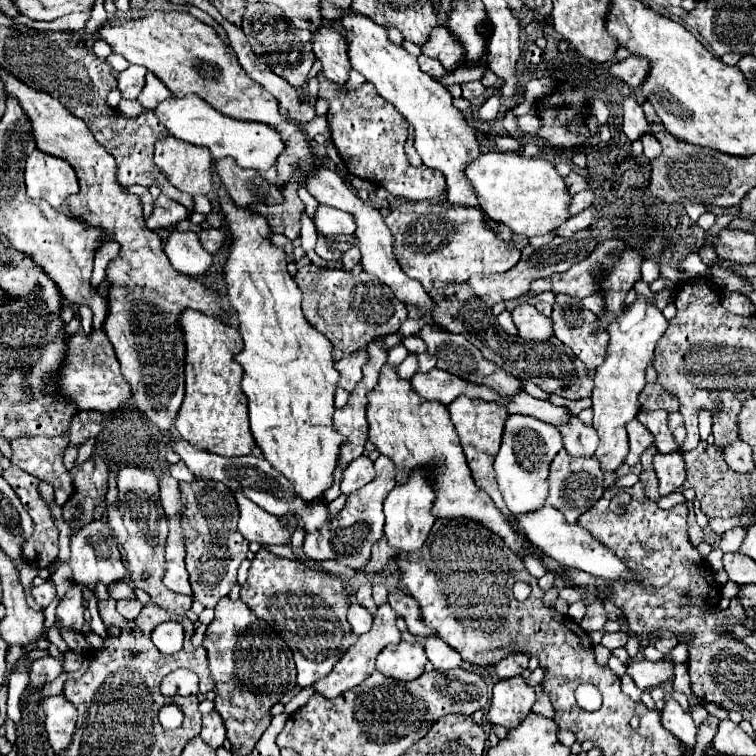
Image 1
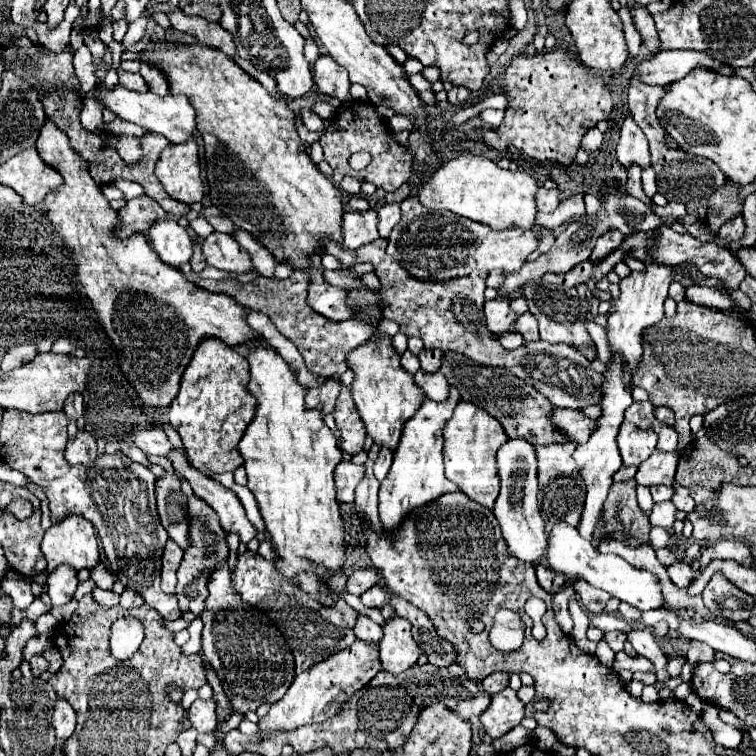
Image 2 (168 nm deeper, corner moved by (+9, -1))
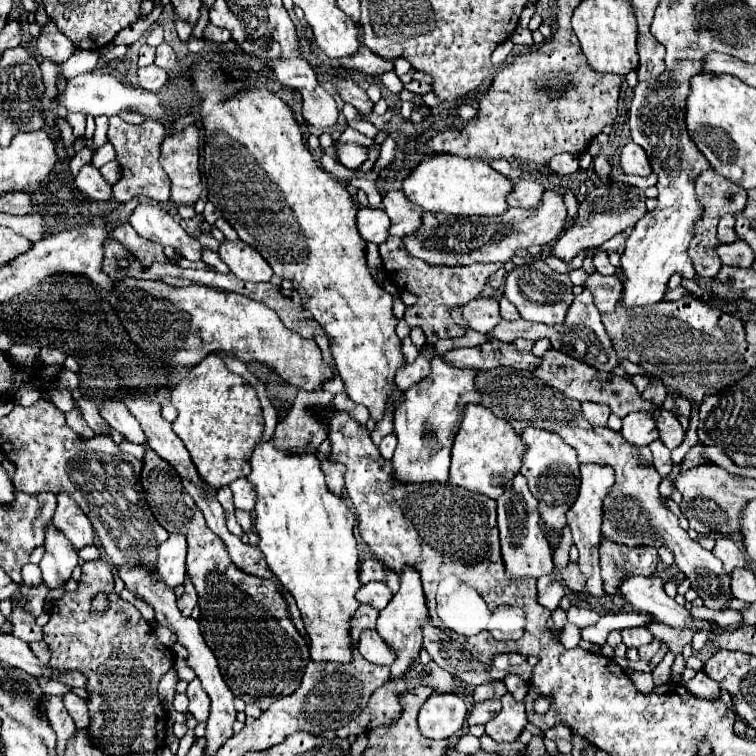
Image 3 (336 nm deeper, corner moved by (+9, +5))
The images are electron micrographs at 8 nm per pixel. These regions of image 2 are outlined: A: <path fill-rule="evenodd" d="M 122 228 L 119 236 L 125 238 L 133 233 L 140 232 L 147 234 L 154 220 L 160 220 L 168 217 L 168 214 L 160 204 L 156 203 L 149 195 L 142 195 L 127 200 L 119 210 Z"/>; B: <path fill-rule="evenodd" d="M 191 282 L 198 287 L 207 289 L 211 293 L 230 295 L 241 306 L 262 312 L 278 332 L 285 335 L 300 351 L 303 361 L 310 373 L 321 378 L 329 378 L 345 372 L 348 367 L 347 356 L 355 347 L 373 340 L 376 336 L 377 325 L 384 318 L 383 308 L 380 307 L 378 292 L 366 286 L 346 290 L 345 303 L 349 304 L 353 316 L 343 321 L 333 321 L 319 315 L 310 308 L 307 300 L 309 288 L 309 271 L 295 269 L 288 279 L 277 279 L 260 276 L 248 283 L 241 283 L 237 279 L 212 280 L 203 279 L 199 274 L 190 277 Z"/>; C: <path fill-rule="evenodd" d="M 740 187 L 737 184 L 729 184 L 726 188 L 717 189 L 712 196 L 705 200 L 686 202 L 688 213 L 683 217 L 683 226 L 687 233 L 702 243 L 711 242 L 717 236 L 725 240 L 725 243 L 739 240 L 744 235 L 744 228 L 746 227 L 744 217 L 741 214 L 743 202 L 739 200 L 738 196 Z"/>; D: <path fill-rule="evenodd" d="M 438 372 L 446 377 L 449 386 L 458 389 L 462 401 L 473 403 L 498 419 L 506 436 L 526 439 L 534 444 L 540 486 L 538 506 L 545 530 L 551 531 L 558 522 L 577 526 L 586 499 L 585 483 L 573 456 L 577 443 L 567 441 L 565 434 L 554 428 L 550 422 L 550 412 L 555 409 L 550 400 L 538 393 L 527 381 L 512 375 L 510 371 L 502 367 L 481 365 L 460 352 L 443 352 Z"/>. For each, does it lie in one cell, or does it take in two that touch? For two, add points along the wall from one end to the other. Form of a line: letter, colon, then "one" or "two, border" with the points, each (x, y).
A: one
B: one
C: two, border (740, 214), (730, 218), (718, 230), (719, 235)
D: two, border (567, 441), (551, 443), (535, 446)

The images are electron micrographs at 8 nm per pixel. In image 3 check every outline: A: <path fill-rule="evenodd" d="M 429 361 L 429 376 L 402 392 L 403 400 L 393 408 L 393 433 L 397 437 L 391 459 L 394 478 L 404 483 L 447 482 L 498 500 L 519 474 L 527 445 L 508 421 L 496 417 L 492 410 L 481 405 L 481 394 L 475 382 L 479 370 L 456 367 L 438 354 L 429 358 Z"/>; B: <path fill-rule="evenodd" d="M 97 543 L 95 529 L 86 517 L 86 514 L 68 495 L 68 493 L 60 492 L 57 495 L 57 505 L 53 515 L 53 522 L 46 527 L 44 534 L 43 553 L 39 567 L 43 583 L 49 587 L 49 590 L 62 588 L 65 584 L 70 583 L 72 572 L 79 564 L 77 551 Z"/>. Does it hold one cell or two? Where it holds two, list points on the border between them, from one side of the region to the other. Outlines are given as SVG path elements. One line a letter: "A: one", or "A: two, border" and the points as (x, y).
A: two, border (480, 404), (469, 402), (463, 408), (459, 428), (453, 438), (450, 449), (447, 481)
B: two, border (52, 522), (65, 537), (76, 551)

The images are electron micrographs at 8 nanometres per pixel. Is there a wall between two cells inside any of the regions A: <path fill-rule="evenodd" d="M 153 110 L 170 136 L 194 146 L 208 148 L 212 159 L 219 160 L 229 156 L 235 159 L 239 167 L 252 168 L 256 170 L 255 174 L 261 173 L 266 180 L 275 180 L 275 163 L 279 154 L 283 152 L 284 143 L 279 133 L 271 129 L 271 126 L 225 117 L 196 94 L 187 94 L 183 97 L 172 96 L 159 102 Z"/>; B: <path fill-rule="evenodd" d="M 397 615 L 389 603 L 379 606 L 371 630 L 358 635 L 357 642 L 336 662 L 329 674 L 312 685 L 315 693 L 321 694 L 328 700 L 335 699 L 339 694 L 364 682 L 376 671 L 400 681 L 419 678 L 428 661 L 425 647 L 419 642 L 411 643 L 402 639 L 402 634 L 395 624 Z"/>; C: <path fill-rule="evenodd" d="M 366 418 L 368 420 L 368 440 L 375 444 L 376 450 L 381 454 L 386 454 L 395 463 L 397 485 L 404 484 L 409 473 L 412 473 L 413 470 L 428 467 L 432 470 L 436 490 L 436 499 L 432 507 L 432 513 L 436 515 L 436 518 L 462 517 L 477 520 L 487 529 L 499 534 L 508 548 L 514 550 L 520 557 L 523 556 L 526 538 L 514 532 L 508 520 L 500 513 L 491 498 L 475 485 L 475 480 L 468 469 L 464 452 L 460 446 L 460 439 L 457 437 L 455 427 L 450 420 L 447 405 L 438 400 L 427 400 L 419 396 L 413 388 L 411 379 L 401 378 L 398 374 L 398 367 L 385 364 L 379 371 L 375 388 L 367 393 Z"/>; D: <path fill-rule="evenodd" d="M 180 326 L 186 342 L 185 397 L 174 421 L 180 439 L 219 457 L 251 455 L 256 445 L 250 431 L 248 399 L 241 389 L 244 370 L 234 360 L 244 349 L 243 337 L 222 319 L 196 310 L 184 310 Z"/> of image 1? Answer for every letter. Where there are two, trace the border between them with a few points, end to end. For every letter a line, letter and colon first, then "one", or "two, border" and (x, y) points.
A: one
B: two, border (401, 639), (389, 643), (376, 656), (376, 670)
C: one
D: one

